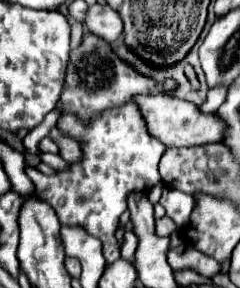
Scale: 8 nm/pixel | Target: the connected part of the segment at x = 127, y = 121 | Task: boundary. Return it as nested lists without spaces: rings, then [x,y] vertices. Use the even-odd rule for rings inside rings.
[[[136,103],[106,111],[88,127],[82,127],[72,115],[62,115],[58,119],[58,127],[74,139],[82,139],[80,147],[84,151],[84,159],[70,165],[68,171],[58,171],[54,177],[40,173],[36,167],[28,167],[26,173],[34,183],[34,195],[56,211],[62,225],[78,225],[100,239],[104,259],[106,263],[112,263],[120,257],[116,229],[120,215],[128,209],[128,195],[134,191],[144,193],[144,189],[152,189],[160,183],[158,163],[168,145],[148,133],[148,125]]]

